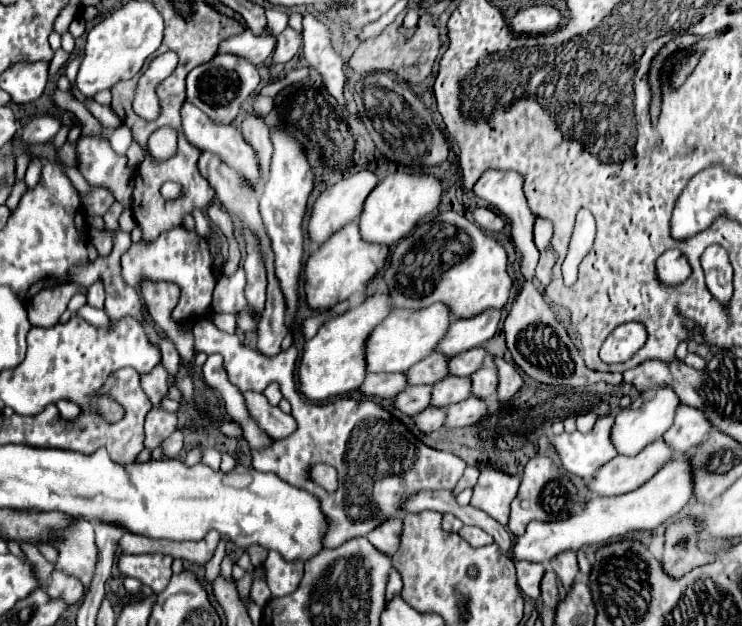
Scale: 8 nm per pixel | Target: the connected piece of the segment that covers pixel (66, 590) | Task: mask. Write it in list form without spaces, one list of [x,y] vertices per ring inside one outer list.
[[[54,570],[52,576],[50,576],[50,582],[48,582],[48,588],[46,588],[46,594],[50,596],[50,600],[64,600],[68,606],[76,604],[80,598],[82,598],[82,584],[80,580],[72,578],[72,576],[66,576],[64,572],[58,572]]]

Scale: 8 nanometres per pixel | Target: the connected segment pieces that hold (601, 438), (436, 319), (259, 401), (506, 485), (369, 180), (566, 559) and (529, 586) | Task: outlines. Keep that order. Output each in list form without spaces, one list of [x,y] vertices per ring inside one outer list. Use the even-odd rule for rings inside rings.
[[[602,416],[598,418],[594,430],[588,434],[564,432],[550,438],[554,448],[562,456],[562,466],[568,474],[590,480],[590,476],[596,474],[596,468],[600,468],[600,464],[606,464],[608,460],[618,456],[616,446],[610,438],[612,424],[614,416]]]
[[[432,304],[422,310],[398,310],[394,312],[370,334],[366,344],[366,366],[368,372],[408,372],[418,360],[436,352],[444,332],[452,324],[452,312],[444,304]]]
[[[242,392],[244,400],[246,400],[246,408],[248,414],[256,420],[258,428],[264,430],[270,438],[286,438],[296,430],[296,422],[290,414],[284,414],[280,408],[268,404],[268,400],[264,400],[262,392]]]
[[[484,470],[474,486],[470,505],[484,510],[500,524],[508,524],[510,516],[510,502],[518,492],[520,480],[516,476],[498,472],[498,470]]]
[[[362,170],[358,174],[352,174],[352,176],[344,178],[344,180],[340,180],[338,184],[328,188],[326,192],[322,192],[320,198],[312,206],[312,218],[308,222],[308,234],[310,234],[312,242],[322,244],[334,232],[338,232],[342,226],[346,226],[352,220],[358,220],[360,212],[364,210],[364,200],[368,198],[372,188],[376,188],[376,184],[378,184],[378,176],[372,170]]]
[[[560,552],[560,556],[554,556],[550,560],[550,568],[556,572],[558,580],[564,584],[564,588],[568,590],[574,582],[574,576],[578,572],[578,564],[576,564],[576,552]]]
[[[516,562],[516,572],[522,594],[536,600],[540,596],[540,580],[544,576],[544,566],[532,562]]]

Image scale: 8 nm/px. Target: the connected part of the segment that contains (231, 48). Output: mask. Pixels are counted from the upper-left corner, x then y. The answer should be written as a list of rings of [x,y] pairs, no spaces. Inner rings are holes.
[[[246,28],[242,34],[232,36],[226,42],[222,42],[218,52],[230,52],[230,54],[242,56],[254,64],[262,64],[272,56],[274,48],[276,48],[274,36],[256,36]]]

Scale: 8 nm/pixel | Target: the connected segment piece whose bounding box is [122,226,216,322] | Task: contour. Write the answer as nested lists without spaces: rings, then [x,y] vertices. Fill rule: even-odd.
[[[184,226],[162,232],[154,242],[142,240],[138,244],[132,244],[122,256],[122,278],[136,292],[140,292],[140,288],[146,280],[148,282],[160,282],[160,280],[176,282],[182,288],[180,302],[172,310],[172,320],[176,320],[176,322],[200,318],[200,316],[192,316],[192,314],[202,314],[202,318],[204,318],[206,312],[210,310],[212,290],[216,284],[216,278],[212,274],[212,254],[208,250],[208,242],[202,236],[198,236],[196,232],[186,230]]]

